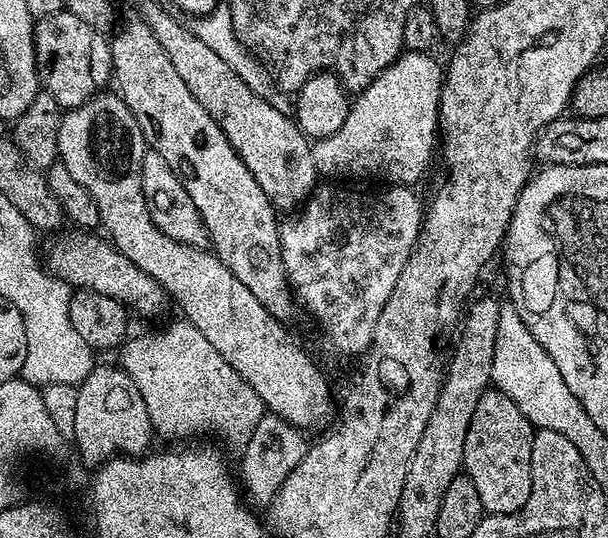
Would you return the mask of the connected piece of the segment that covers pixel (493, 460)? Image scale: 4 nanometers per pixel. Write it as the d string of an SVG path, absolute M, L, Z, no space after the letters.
M487 388L476 400L476 412L468 424L464 440L462 470L476 484L476 493L487 515L515 514L532 492L532 444L534 434L530 421L507 394Z

